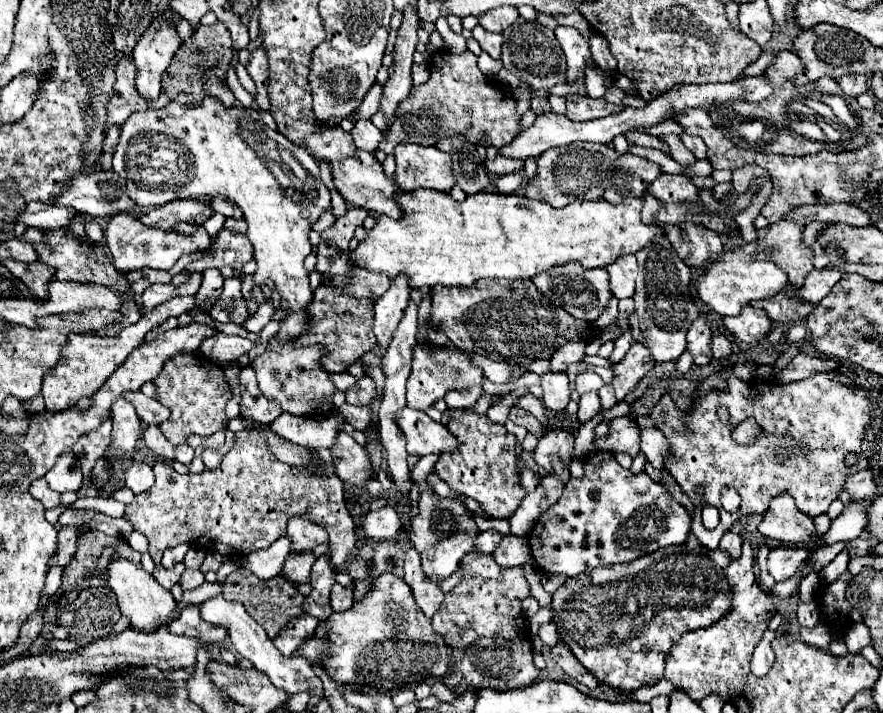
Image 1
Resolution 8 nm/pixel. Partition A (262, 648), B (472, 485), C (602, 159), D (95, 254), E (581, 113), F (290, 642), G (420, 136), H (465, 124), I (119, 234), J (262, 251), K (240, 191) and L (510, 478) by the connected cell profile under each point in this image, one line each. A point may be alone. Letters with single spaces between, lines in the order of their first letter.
A
B L
C
D
E
F
G H
I
J K

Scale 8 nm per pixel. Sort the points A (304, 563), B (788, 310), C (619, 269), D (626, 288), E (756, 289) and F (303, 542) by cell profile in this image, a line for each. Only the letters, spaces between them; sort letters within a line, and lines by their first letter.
A
B
C D
E
F

